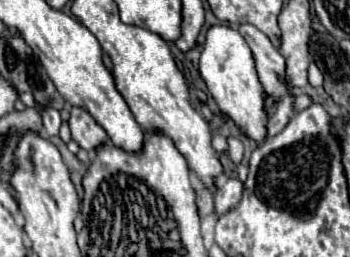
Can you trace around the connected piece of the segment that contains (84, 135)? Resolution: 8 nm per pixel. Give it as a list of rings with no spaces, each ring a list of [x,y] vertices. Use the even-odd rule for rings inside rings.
[[[72,106],[70,108],[68,124],[70,124],[72,138],[84,150],[94,150],[98,144],[102,144],[106,140],[104,128],[92,118],[92,114],[88,110],[84,110],[80,106]]]

